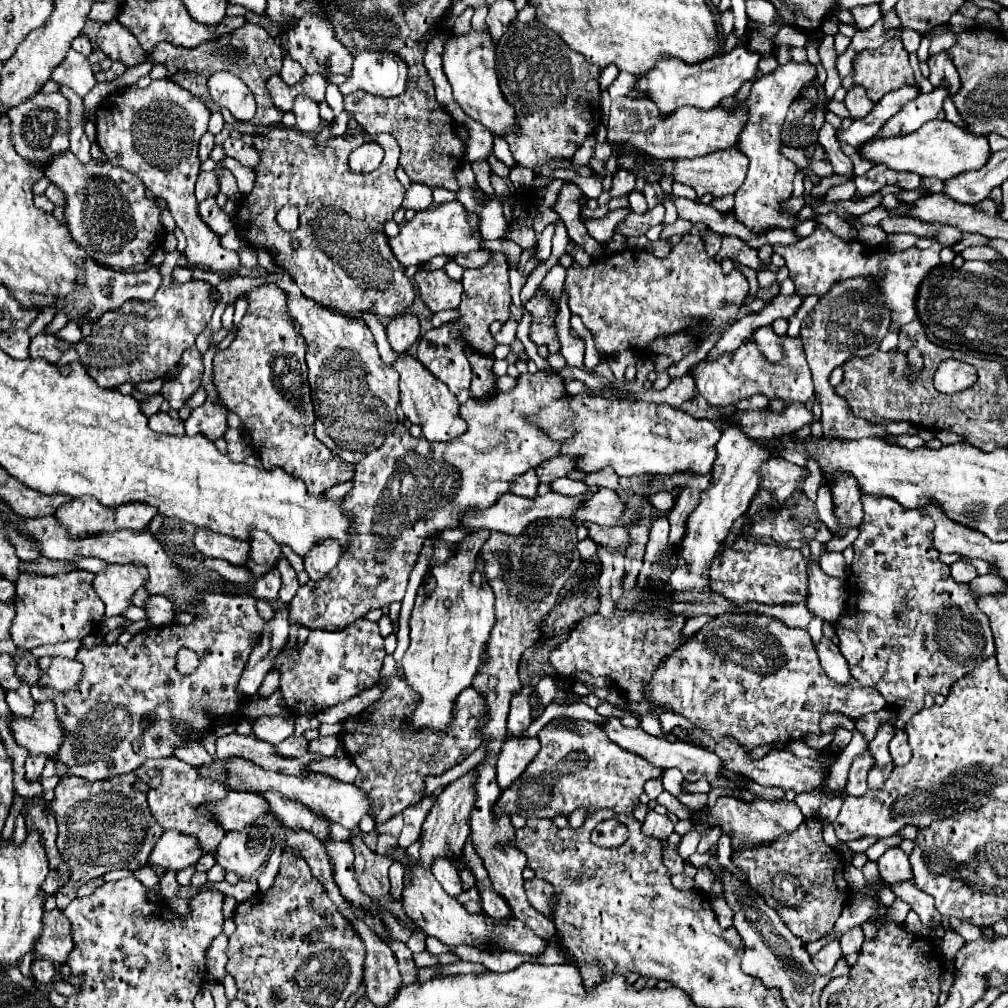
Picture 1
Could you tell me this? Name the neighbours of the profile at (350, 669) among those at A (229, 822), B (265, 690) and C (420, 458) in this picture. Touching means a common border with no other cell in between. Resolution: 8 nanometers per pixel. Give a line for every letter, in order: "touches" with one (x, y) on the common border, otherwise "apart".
A: apart
B: touches (278, 677)
C: touches (337, 630)

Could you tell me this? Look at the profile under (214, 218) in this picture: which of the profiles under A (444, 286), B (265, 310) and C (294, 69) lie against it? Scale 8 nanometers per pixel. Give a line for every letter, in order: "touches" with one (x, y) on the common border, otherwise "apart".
A: apart
B: apart
C: apart

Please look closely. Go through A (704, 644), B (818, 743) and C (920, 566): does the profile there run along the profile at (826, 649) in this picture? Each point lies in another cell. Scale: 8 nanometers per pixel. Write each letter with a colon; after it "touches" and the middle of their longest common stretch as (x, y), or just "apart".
A: touches (824, 670)
B: apart
C: touches (845, 660)

